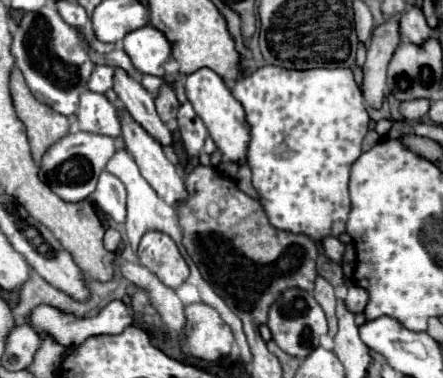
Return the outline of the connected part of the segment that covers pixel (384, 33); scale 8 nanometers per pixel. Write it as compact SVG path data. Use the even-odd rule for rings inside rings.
M388 19L384 25L372 31L372 39L370 39L372 47L368 47L366 63L362 67L364 71L362 95L364 101L374 109L380 109L386 97L386 67L398 43L400 43L400 33L398 33L398 21L394 19Z

